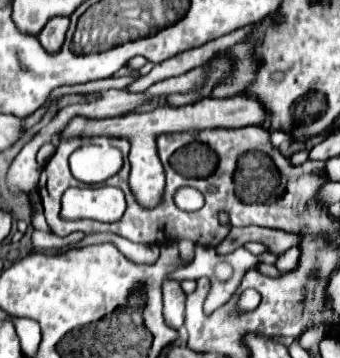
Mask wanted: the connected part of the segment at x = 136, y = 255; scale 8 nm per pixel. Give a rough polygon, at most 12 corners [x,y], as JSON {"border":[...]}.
{"border":[[114,233],[86,235],[70,247],[92,243],[114,243],[128,259],[154,263],[160,255],[158,245],[132,243]]}

